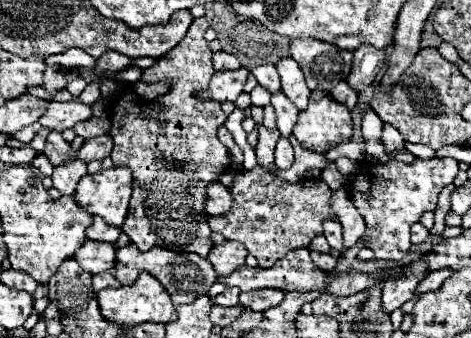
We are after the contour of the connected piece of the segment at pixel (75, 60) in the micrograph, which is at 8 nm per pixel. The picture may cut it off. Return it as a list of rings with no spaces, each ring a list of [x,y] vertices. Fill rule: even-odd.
[[[69,49],[65,53],[47,57],[45,63],[47,65],[57,65],[57,67],[63,67],[63,69],[75,69],[75,67],[89,67],[91,69],[95,65],[95,57],[89,57],[81,49]]]

